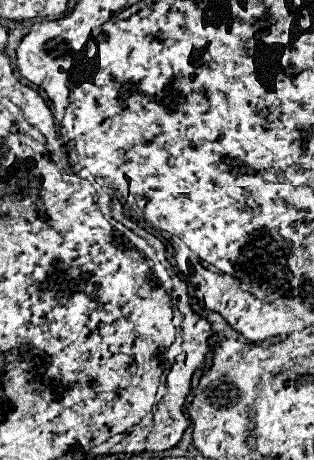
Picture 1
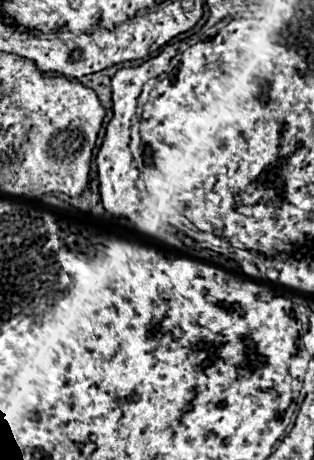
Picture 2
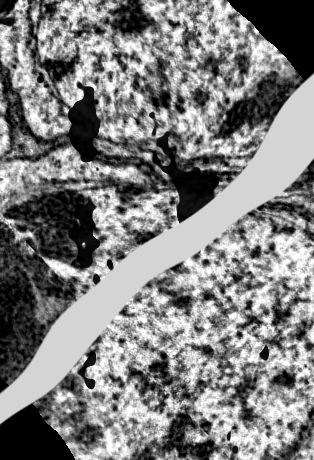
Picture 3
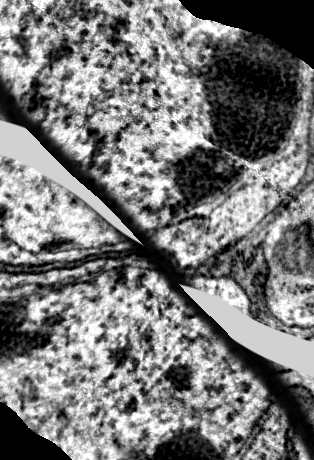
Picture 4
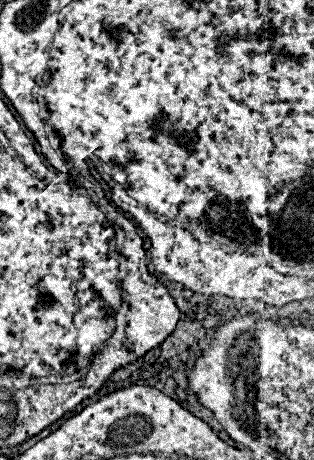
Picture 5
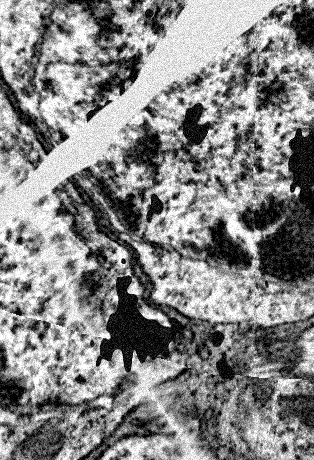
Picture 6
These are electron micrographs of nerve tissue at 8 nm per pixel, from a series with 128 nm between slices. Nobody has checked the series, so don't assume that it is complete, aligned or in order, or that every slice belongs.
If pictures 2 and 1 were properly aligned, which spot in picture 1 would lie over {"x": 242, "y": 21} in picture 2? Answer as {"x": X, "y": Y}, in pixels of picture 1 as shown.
{"x": 36, "y": 455}

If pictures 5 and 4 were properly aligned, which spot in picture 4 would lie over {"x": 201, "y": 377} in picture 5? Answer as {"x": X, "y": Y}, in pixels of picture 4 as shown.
{"x": 295, "y": 302}

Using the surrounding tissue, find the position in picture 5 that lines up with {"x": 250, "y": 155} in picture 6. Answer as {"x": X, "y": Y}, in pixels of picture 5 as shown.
{"x": 262, "y": 134}

